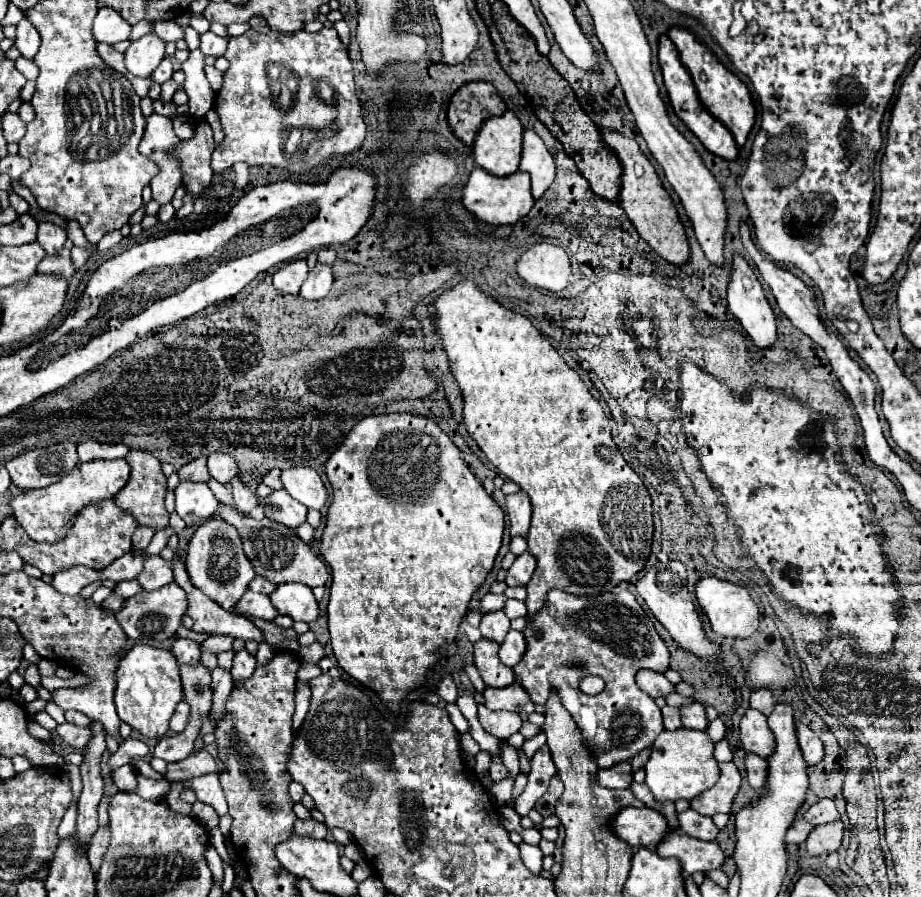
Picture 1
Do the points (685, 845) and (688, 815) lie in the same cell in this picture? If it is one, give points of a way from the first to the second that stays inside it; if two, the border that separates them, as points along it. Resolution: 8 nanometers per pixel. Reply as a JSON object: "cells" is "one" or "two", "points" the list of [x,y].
{"cells":"two","points":[[678,829],[682,831],[682,833],[688,834],[693,838],[699,838],[699,840],[706,840],[709,842],[716,840]]}

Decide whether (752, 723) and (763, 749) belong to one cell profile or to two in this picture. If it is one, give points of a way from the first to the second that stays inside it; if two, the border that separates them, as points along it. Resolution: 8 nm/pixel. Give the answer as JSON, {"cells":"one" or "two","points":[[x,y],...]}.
{"cells":"one","points":[[755,736]]}

